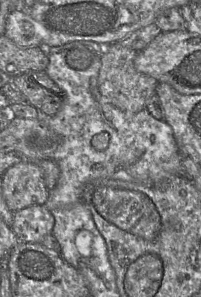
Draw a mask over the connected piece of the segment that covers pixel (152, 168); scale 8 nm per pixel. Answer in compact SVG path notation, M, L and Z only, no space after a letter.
M75 41L45 48L49 59L45 72L61 90L62 105L51 118L47 118L50 128L60 138L60 143L52 160L38 162L43 171L49 196L44 206L49 210L67 208L82 202L83 189L91 181L112 178L147 186L158 186L174 176L183 175L181 155L174 133L164 120L155 119L147 109L137 113L126 113L113 106L101 95L98 75L104 46L93 41Z

